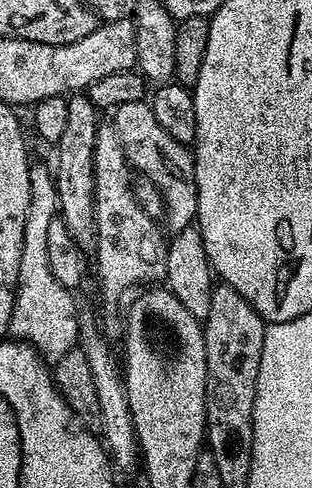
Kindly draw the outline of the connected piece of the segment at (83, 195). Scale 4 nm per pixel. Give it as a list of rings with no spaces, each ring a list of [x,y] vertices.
[[[75,93],[66,99],[68,105],[68,129],[56,145],[58,169],[54,175],[55,189],[58,191],[58,210],[72,241],[84,253],[96,252],[96,213],[94,212],[94,146],[100,126],[99,108],[95,107],[89,94]]]

